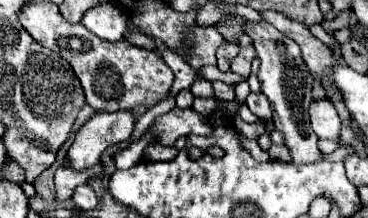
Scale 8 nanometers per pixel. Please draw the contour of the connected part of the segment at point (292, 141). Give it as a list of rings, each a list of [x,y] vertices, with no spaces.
[[[269,22],[261,24],[247,24],[245,32],[253,38],[253,46],[257,50],[257,56],[261,60],[259,68],[259,82],[261,92],[269,98],[273,108],[273,124],[279,132],[285,136],[285,144],[289,146],[293,154],[293,162],[315,162],[319,160],[319,148],[317,148],[317,136],[309,126],[309,102],[311,102],[311,86],[313,78],[301,58],[299,46],[285,34],[281,34],[277,28],[273,28]]]

